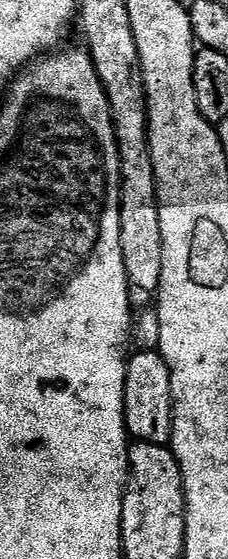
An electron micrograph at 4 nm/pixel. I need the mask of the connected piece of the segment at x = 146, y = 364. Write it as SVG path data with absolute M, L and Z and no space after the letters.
M138 350L129 355L126 364L126 432L131 439L167 445L174 426L174 401L170 398L170 369L155 350Z

